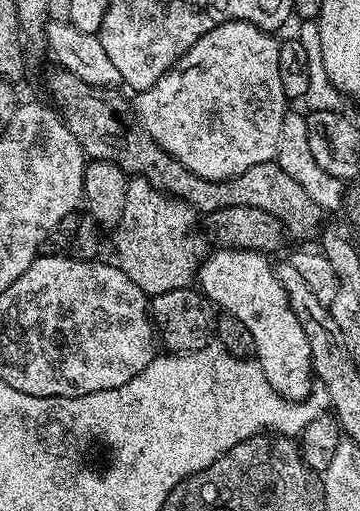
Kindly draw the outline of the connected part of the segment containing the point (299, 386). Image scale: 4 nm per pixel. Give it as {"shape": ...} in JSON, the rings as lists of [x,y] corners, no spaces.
{"shape":[[[218,249],[198,266],[196,285],[222,313],[231,313],[240,319],[240,323],[244,323],[244,327],[248,327],[248,331],[252,331],[254,357],[264,371],[264,379],[272,383],[274,390],[289,401],[302,401],[310,394],[312,384],[308,335],[304,335],[304,327],[300,327],[300,319],[296,319],[296,311],[292,311],[288,295],[280,283],[275,266],[270,266],[270,261],[271,258],[265,253],[253,253],[247,249]]]}

